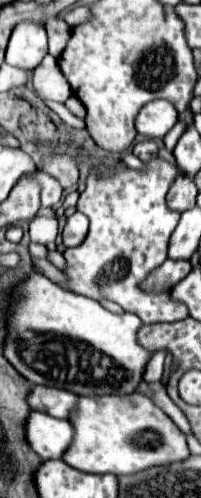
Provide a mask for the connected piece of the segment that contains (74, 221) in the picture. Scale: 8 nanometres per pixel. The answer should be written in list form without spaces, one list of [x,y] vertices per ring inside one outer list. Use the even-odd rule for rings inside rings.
[[[75,211],[69,219],[67,219],[67,225],[63,229],[63,243],[65,247],[77,247],[83,243],[85,235],[87,235],[87,229],[89,229],[89,219]]]

